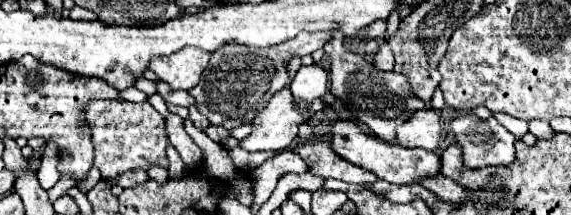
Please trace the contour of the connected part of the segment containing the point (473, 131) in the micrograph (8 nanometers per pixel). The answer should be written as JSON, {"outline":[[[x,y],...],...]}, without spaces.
{"outline":[[[464,113],[452,121],[450,131],[454,133],[454,141],[462,147],[464,165],[470,169],[480,169],[480,167],[488,167],[488,165],[510,165],[516,159],[514,135],[510,131],[506,131],[494,117],[480,119],[472,113]]]}

